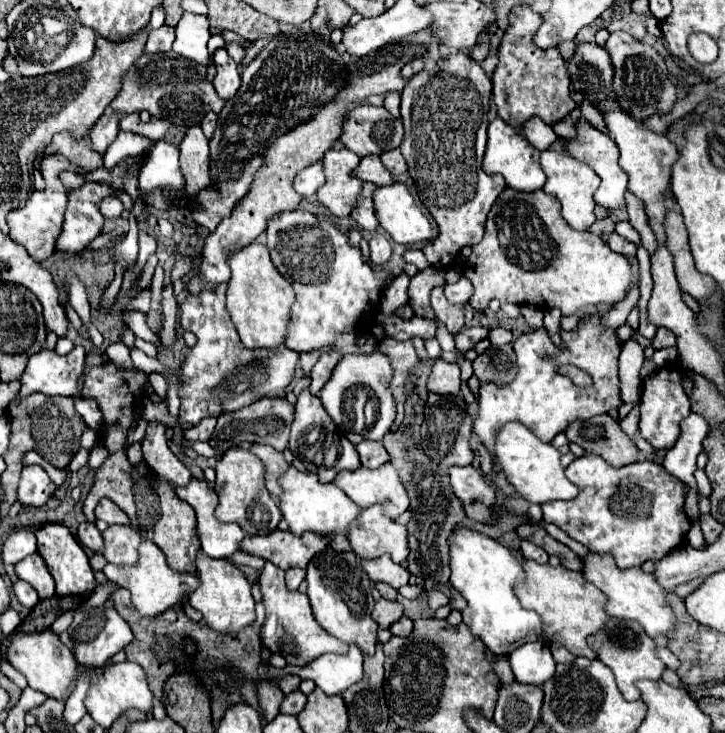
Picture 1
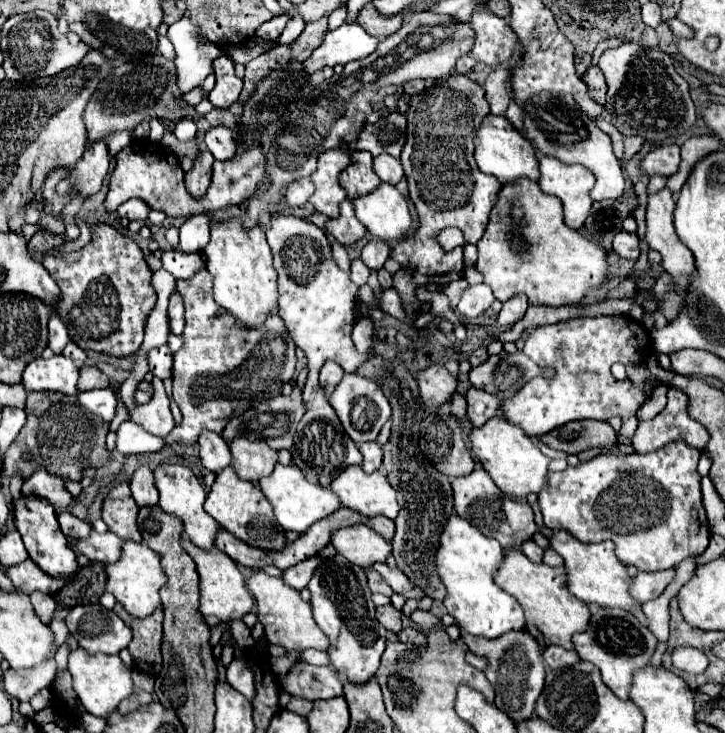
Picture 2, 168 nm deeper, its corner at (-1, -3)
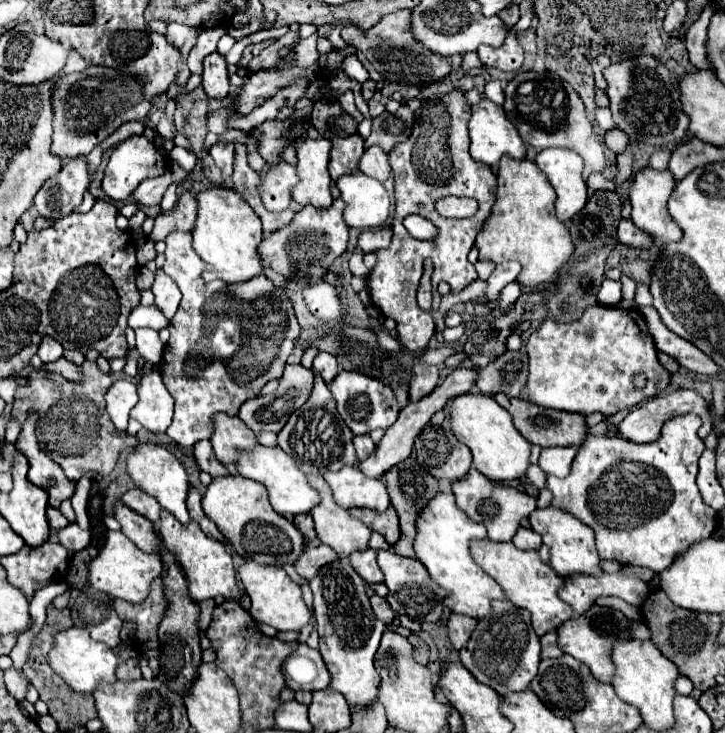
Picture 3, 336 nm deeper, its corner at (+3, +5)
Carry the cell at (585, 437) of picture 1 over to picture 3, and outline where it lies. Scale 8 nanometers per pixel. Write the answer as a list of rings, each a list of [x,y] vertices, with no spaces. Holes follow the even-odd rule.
[[[502,393],[494,395],[494,399],[512,415],[514,427],[518,429],[518,433],[522,433],[522,437],[526,437],[526,441],[530,441],[532,445],[540,445],[540,447],[568,447],[568,445],[582,445],[586,439],[586,423],[584,423],[584,415],[580,413],[566,413],[566,411],[556,411],[556,409],[546,409],[542,405],[534,405],[530,401],[524,399],[512,399],[506,397]]]

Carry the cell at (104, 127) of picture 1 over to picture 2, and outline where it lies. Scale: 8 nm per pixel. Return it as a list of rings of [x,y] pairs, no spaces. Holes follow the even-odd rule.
[[[96,141],[94,145],[88,145],[86,153],[80,157],[80,161],[72,169],[72,177],[68,181],[58,183],[58,193],[66,193],[68,189],[76,189],[76,193],[82,195],[94,195],[104,177],[108,175],[110,167],[110,153],[106,147],[106,141]]]

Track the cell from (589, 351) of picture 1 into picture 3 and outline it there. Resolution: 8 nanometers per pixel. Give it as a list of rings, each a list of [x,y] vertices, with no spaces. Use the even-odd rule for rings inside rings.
[[[592,305],[584,311],[582,319],[570,325],[562,325],[556,321],[544,321],[528,339],[526,343],[528,357],[530,357],[530,381],[524,391],[524,399],[546,405],[550,409],[560,411],[574,411],[582,415],[590,415],[600,411],[602,415],[614,415],[620,409],[634,407],[642,403],[644,399],[656,397],[660,391],[664,391],[670,383],[670,373],[660,365],[658,361],[658,349],[654,345],[654,339],[648,333],[644,315],[636,309],[612,309],[604,305]],[[586,327],[594,331],[592,337],[586,337]],[[634,373],[646,373],[648,383],[642,391],[632,387],[632,375]]]

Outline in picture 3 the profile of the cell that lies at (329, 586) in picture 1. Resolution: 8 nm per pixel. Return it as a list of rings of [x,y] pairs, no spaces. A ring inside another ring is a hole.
[[[348,559],[326,565],[310,579],[314,593],[314,617],[320,633],[320,655],[330,669],[330,687],[344,695],[350,709],[364,709],[376,703],[380,675],[374,669],[374,655],[386,625],[372,613],[366,581],[352,569]]]

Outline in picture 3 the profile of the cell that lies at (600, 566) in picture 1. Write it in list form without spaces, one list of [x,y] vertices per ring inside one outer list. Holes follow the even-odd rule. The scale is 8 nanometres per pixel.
[[[544,507],[544,509],[536,509],[530,515],[530,525],[536,533],[542,535],[544,545],[548,545],[550,549],[550,567],[558,573],[558,575],[570,575],[570,573],[602,573],[600,569],[600,557],[596,553],[594,547],[594,531],[590,531],[590,527],[586,527],[584,523],[580,523],[574,515],[568,515],[566,511]]]

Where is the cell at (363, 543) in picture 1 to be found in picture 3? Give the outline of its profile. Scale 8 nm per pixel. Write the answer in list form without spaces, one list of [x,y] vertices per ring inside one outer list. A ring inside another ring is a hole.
[[[308,475],[310,485],[318,489],[320,503],[310,509],[310,515],[314,519],[316,537],[330,545],[338,557],[348,557],[352,551],[364,551],[368,547],[370,529],[362,525],[362,521],[350,517],[350,513],[334,503],[332,491],[326,485],[326,481],[320,475]]]

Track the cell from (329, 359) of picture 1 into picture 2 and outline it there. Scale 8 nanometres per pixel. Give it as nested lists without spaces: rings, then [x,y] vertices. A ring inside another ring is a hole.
[[[326,361],[320,369],[320,385],[326,397],[332,395],[334,387],[340,383],[340,379],[344,377],[344,369],[336,363],[336,361]]]

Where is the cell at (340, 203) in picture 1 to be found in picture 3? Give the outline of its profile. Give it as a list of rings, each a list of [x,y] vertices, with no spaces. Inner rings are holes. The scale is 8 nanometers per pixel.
[[[308,135],[298,145],[296,173],[300,181],[292,189],[292,199],[298,205],[328,207],[332,203],[332,195],[330,195],[332,179],[328,173],[330,149],[332,149],[330,139],[320,135],[314,135],[314,137]]]

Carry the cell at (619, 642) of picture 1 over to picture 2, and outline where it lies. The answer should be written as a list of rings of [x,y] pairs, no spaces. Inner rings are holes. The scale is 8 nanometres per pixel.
[[[602,607],[592,609],[588,629],[584,633],[576,633],[572,639],[580,659],[594,663],[602,673],[602,681],[620,699],[630,697],[630,685],[634,673],[650,665],[650,657],[658,645],[658,639],[652,635],[652,631],[644,627],[634,615],[622,609],[602,609]]]

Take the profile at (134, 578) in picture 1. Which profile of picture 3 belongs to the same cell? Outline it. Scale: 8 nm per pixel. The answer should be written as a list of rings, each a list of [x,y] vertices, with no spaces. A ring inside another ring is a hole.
[[[110,531],[104,547],[88,565],[88,583],[94,589],[104,591],[112,597],[124,599],[128,603],[138,603],[138,601],[144,601],[148,597],[150,583],[160,573],[162,573],[162,561],[158,555],[144,553],[138,547],[134,547],[134,543],[128,537],[124,537],[120,531]]]

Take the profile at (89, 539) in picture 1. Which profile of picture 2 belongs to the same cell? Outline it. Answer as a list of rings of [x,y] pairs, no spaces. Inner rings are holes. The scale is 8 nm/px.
[[[64,511],[58,515],[58,523],[60,523],[60,529],[66,537],[72,537],[72,539],[86,539],[90,535],[90,525],[78,517],[74,517],[72,513]]]

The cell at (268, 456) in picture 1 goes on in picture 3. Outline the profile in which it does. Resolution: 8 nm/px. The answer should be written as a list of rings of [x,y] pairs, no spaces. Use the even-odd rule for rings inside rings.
[[[216,413],[212,423],[214,423],[214,433],[210,437],[210,443],[214,447],[214,455],[224,465],[236,463],[238,449],[252,449],[258,445],[256,433],[238,417]]]

